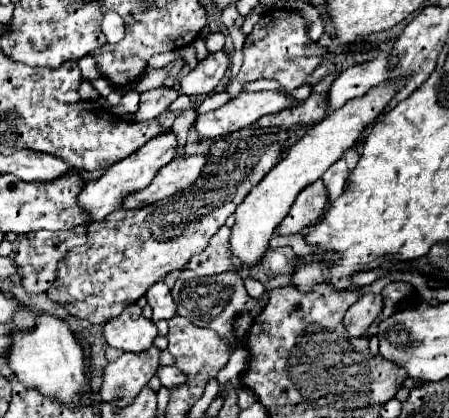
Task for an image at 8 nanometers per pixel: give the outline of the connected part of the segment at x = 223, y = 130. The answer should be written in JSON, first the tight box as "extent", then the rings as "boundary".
{"extent":[195,92,293,140],"boundary":[[[243,92],[225,106],[207,114],[199,114],[195,118],[195,130],[199,136],[209,140],[223,138],[225,134],[251,126],[261,116],[275,114],[287,106],[293,106],[293,100],[279,92]]]}

